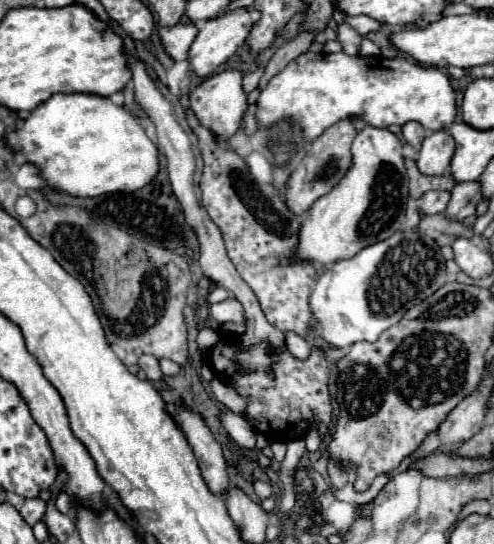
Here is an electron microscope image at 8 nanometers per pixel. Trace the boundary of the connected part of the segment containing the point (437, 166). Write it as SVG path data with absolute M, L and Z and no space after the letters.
M433 131L425 137L423 147L417 157L417 167L425 175L443 175L449 169L451 155L455 153L455 141L451 139L449 131Z

